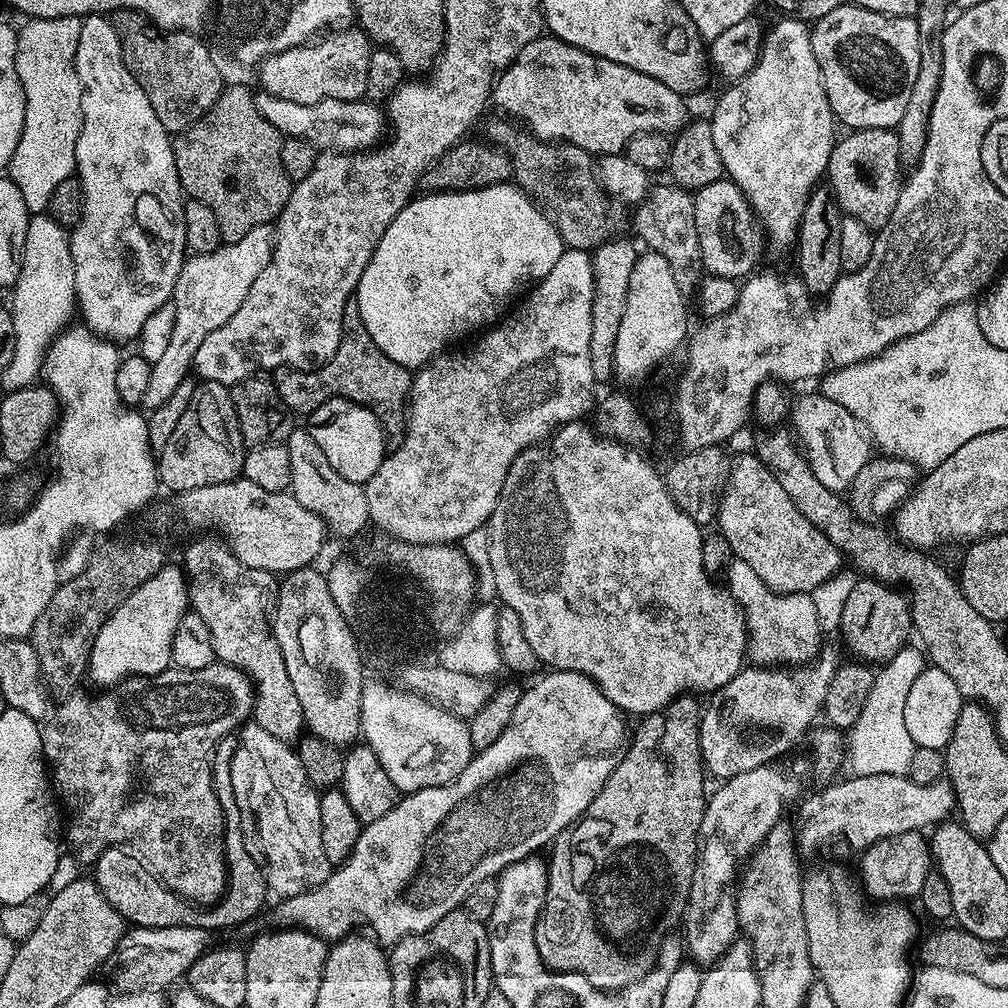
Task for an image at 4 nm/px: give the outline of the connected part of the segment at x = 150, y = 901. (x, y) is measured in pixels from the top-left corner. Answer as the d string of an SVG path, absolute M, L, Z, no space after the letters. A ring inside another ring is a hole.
M235 735L223 736L220 743L216 745L216 755L212 757L212 781L216 787L218 794L218 802L222 806L222 814L224 815L224 857L228 863L228 888L224 892L224 897L211 906L190 906L189 901L181 898L177 892L171 892L156 877L153 872L149 872L147 867L131 851L125 850L123 847L117 846L108 848L97 858L94 865L94 879L100 893L106 898L106 902L110 902L110 906L114 906L114 910L118 910L118 914L129 925L138 928L165 928L166 926L194 926L195 928L206 928L215 930L215 928L236 928L239 924L244 924L247 920L252 920L260 912L260 907L264 904L264 899L270 896L268 890L268 882L264 878L264 869L261 861L248 849L248 844L244 841L244 828L240 825L240 808L242 812L242 804L236 801L238 789L232 784L232 759L236 753L237 737Z

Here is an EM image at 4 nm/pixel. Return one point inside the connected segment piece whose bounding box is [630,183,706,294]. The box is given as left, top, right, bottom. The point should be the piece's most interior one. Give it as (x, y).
(665, 217)

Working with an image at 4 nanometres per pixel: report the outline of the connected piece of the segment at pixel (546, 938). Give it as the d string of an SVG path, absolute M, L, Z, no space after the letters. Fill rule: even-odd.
M685 694L674 698L662 710L651 712L649 716L643 717L640 724L634 728L634 735L627 745L626 751L621 755L618 766L606 778L602 790L586 806L586 810L578 817L569 828L561 830L551 845L552 857L547 857L548 885L544 898L544 909L540 911L540 917L536 923L536 941L538 942L538 954L549 968L558 972L577 972L582 974L594 987L602 992L619 992L620 989L638 982L645 974L656 965L656 959L660 953L660 943L664 937L673 931L672 928L684 919L686 902L690 898L690 882L694 878L694 866L696 865L696 854L698 841L700 839L700 827L702 826L702 814L706 803L706 791L704 792L704 780L706 772L702 767L700 758L700 718L702 715L702 704L697 697Z

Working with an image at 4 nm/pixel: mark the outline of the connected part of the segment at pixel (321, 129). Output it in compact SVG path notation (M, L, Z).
M259 91L256 95L259 113L281 135L291 139L311 142L323 151L367 151L381 141L386 118L377 105L366 100L342 100L323 98L316 103L298 103L290 99L274 98L269 92Z

